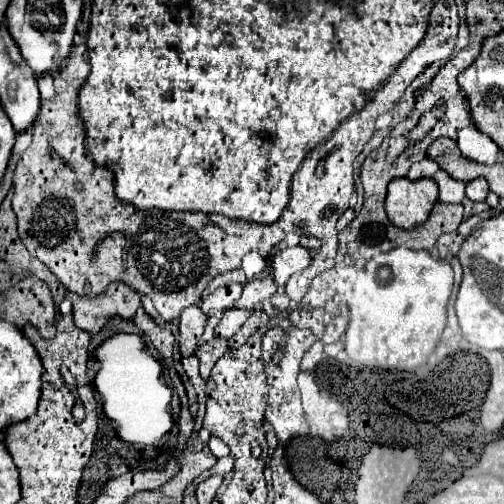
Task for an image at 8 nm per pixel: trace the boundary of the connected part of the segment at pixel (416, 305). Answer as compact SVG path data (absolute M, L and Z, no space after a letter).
M398 246L390 252L382 252L374 256L366 264L364 278L356 284L348 308L350 308L350 322L344 334L346 354L364 364L384 370L400 370L400 372L414 372L418 366L424 366L428 356L434 352L442 330L446 326L446 306L454 286L454 272L448 262L442 258L434 258L426 250L410 250L406 246Z

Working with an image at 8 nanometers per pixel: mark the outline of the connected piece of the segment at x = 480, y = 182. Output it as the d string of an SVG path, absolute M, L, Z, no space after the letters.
M476 178L476 180L466 184L466 196L472 202L484 202L486 194L488 194L488 184L486 184L484 178Z

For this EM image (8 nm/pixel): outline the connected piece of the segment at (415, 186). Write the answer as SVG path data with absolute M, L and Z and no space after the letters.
M394 178L388 184L388 194L386 194L386 214L392 224L408 230L418 224L424 224L438 200L438 186L432 178L420 178L420 180L408 180L408 178Z

